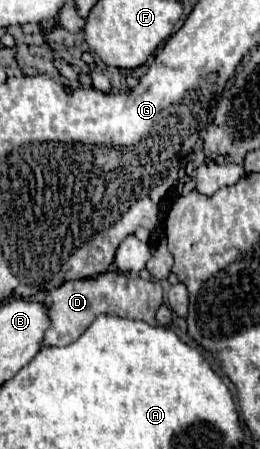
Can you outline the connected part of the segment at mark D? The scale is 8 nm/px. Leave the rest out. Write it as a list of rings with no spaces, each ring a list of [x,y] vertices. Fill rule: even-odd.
[[[104,272],[94,278],[84,280],[70,280],[64,282],[60,288],[54,288],[48,292],[46,304],[50,304],[50,320],[52,326],[44,334],[46,346],[66,346],[72,344],[86,328],[92,324],[92,320],[100,314],[116,314],[130,320],[142,320],[146,324],[156,326],[156,310],[162,304],[162,286],[158,280],[130,280],[122,272]]]

